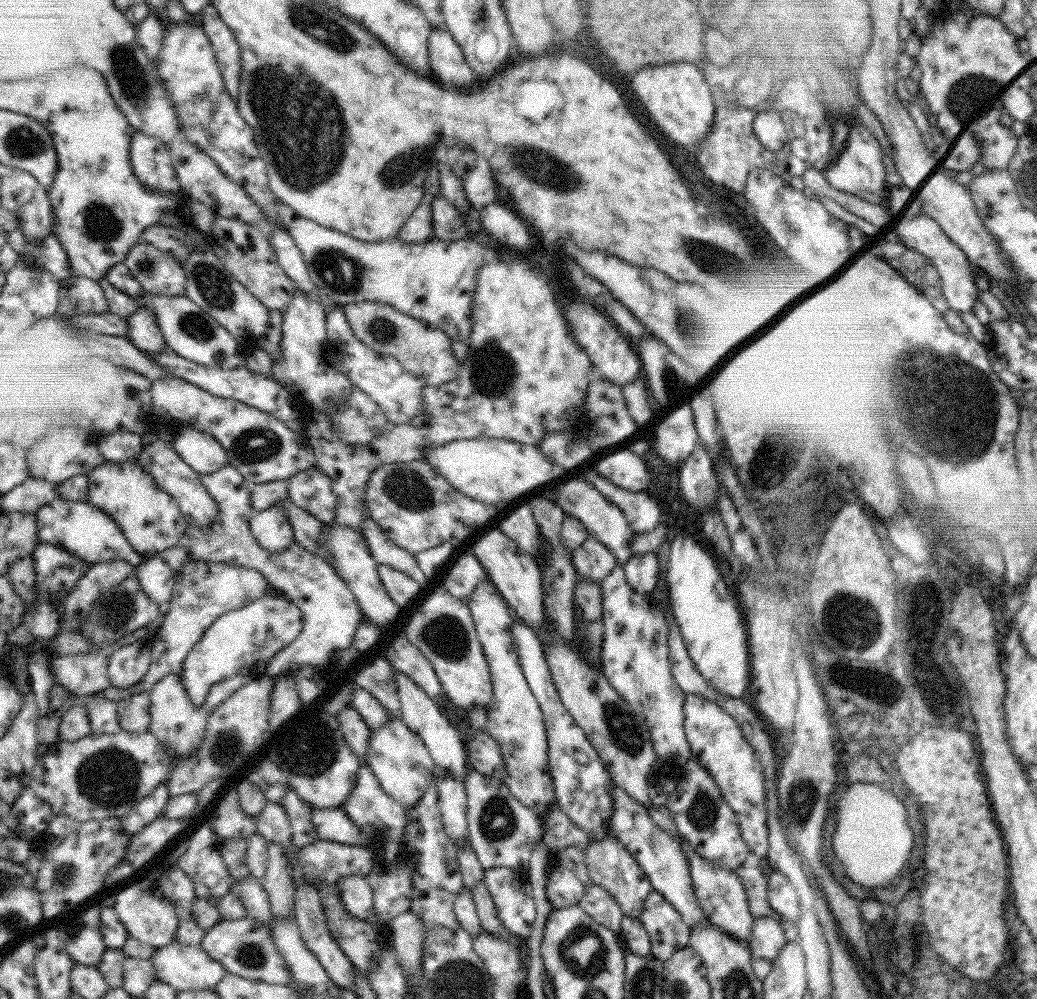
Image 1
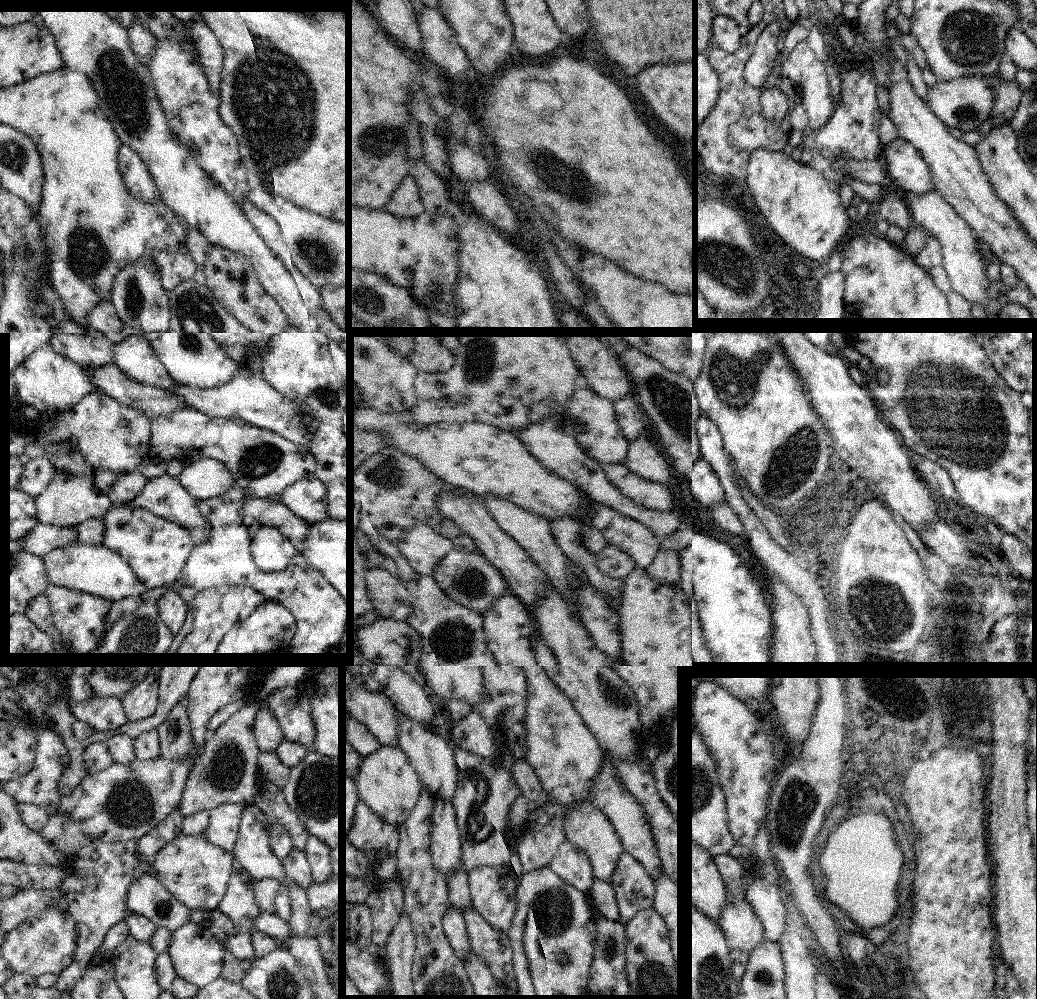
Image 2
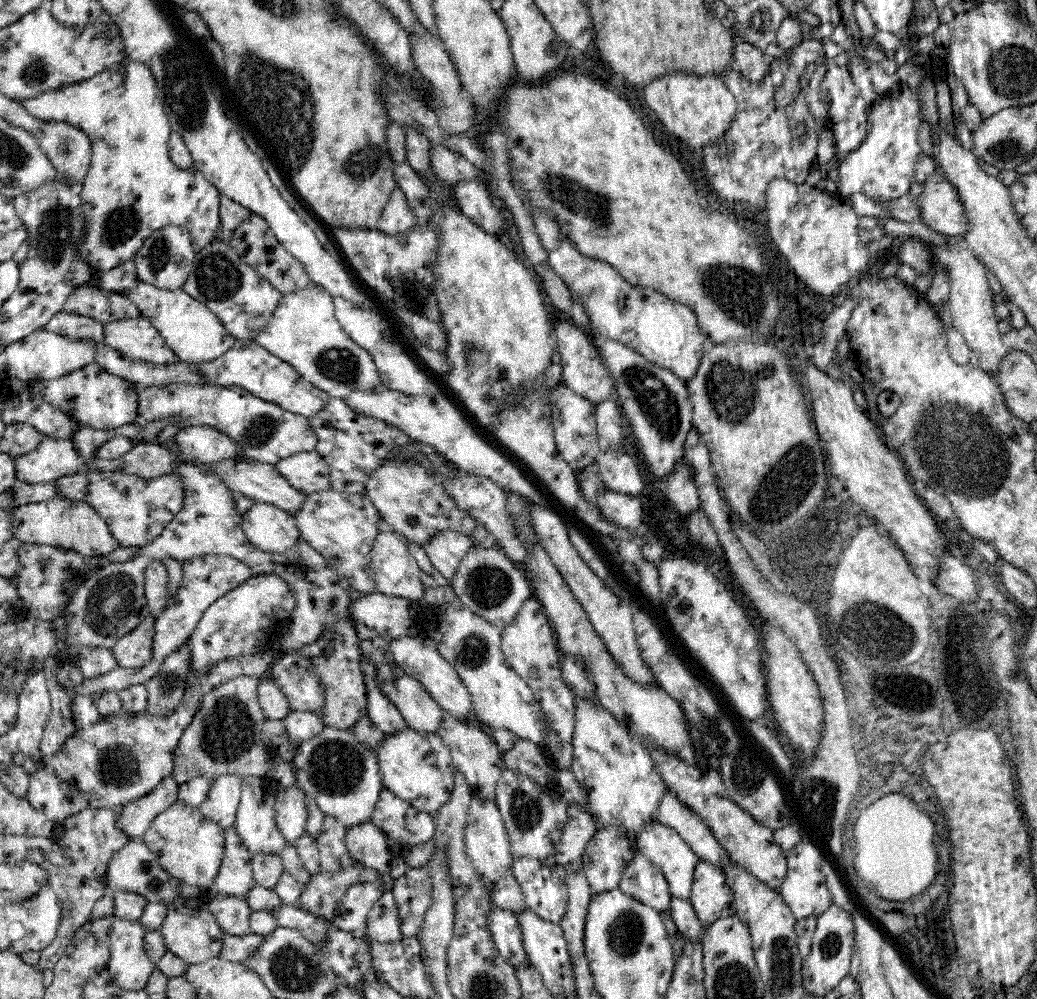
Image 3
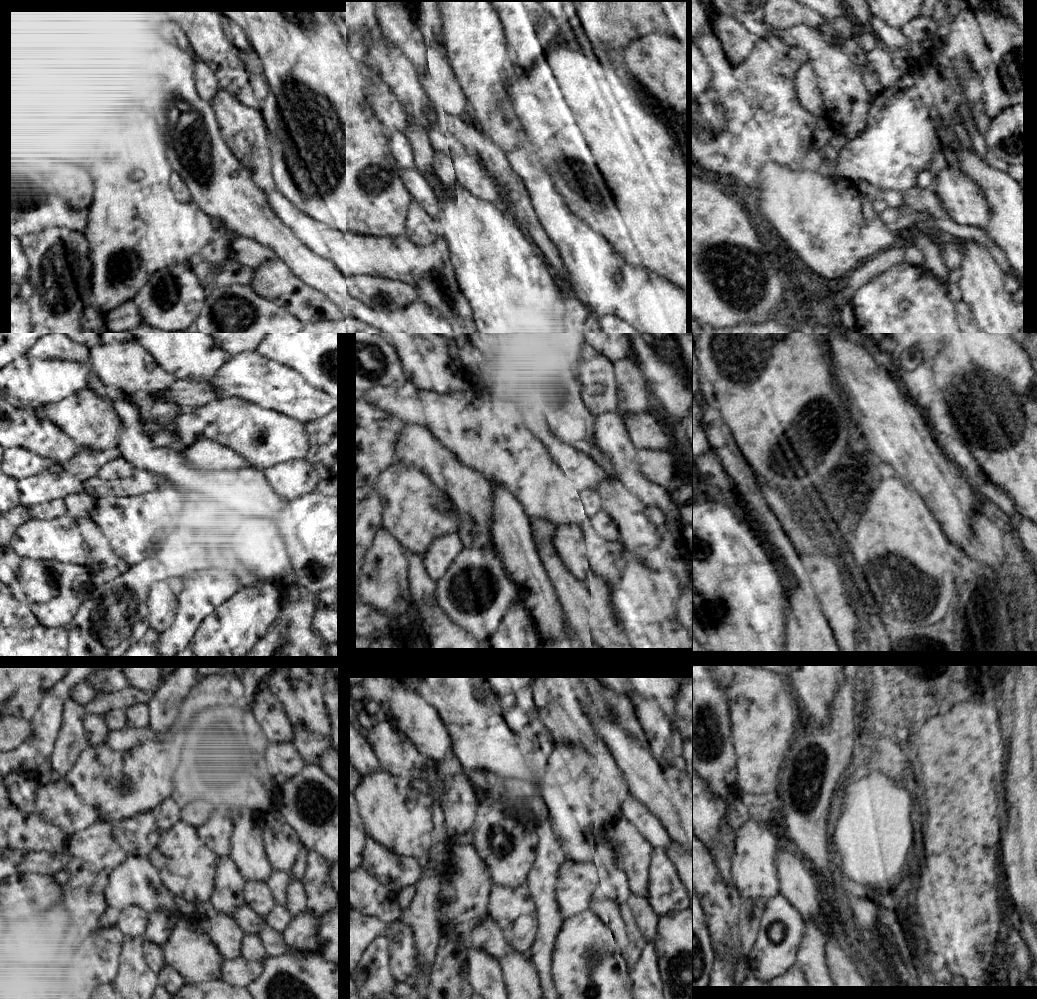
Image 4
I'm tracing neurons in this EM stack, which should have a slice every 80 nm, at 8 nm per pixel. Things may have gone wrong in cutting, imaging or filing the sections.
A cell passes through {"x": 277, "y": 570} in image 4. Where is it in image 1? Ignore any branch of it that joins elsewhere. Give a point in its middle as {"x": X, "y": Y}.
{"x": 273, "y": 529}

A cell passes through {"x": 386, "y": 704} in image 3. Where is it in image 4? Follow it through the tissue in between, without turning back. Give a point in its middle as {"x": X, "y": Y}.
{"x": 358, "y": 752}

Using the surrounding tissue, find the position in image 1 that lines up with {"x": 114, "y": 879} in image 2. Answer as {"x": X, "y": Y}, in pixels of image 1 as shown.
{"x": 87, "y": 857}

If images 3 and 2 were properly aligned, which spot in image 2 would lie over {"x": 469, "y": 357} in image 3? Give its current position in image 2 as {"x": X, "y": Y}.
{"x": 485, "y": 357}

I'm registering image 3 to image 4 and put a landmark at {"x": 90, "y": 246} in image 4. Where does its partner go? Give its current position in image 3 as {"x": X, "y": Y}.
{"x": 90, "y": 203}

